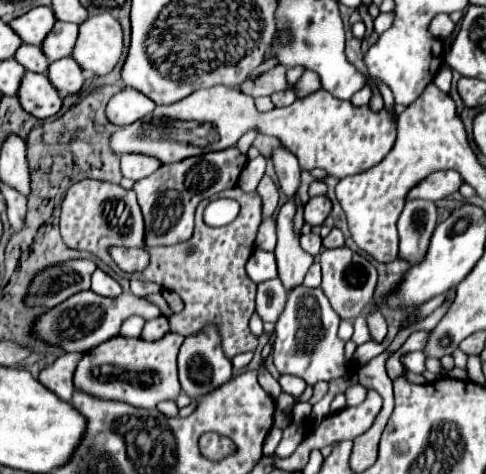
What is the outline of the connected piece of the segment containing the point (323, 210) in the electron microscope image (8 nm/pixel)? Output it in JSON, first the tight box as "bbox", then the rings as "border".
{"bbox":[304,197,332,225],"border":[[[312,197],[304,207],[304,219],[308,225],[322,225],[332,211],[332,203],[328,197]]]}

